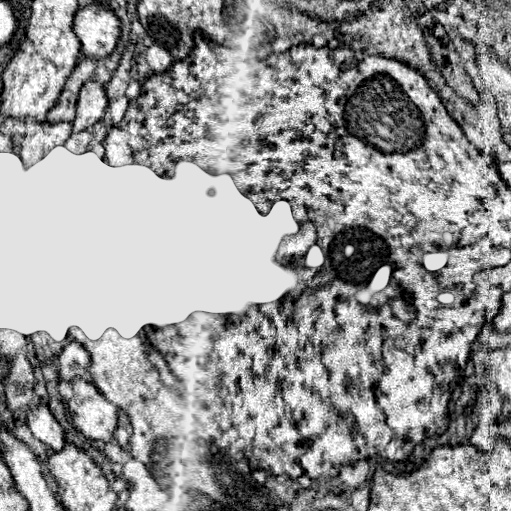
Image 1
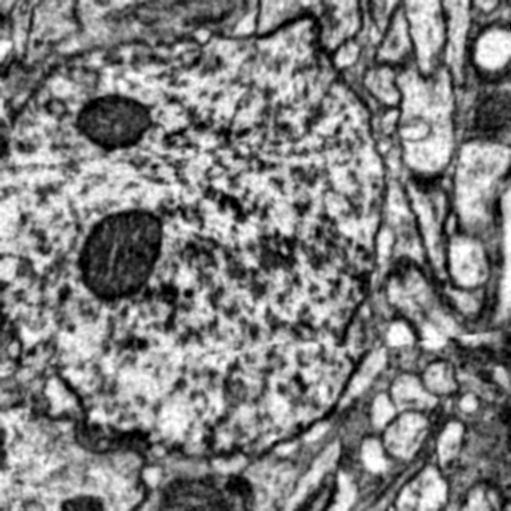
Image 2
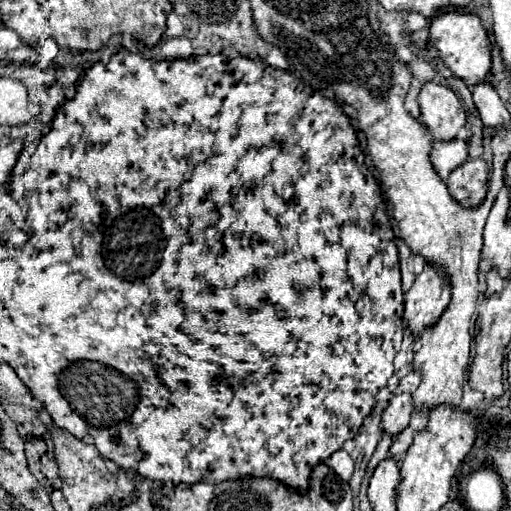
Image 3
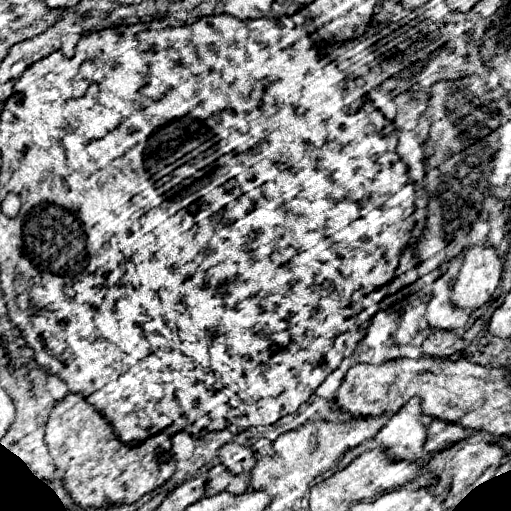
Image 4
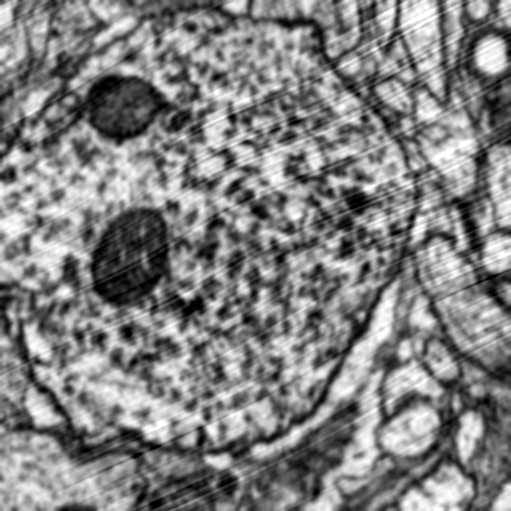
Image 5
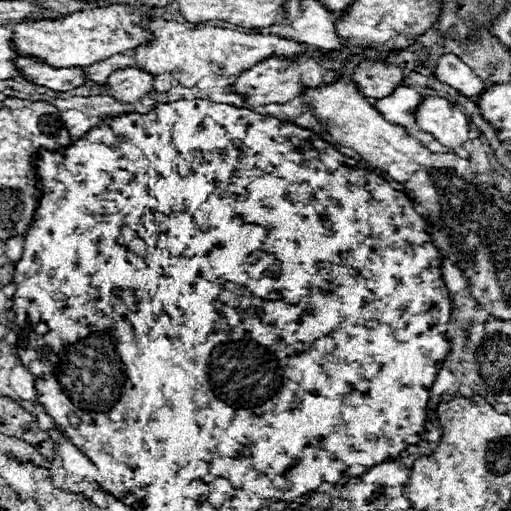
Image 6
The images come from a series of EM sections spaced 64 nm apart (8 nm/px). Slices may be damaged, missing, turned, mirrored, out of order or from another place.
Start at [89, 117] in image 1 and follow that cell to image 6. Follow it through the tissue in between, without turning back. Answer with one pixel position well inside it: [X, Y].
[125, 85]

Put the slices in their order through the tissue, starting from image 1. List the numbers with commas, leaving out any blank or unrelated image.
1, 3, 6, 4, 5, 2

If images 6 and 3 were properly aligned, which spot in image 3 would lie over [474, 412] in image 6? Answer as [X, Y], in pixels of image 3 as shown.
[154, 10]

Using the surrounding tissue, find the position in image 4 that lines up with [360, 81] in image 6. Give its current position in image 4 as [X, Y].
[424, 356]

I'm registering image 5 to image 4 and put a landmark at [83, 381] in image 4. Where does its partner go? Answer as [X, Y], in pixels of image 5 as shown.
[243, 33]

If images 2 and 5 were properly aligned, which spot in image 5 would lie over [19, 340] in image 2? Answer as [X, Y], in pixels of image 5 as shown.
[24, 347]

